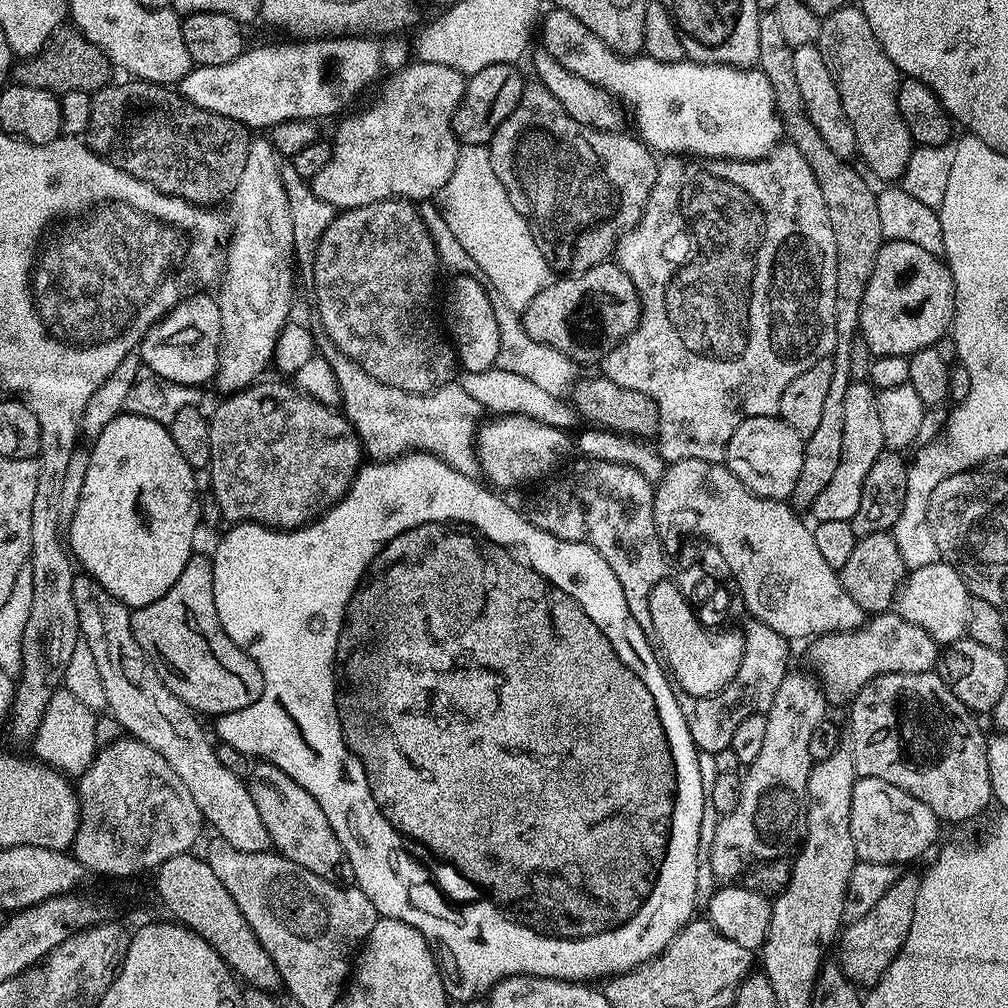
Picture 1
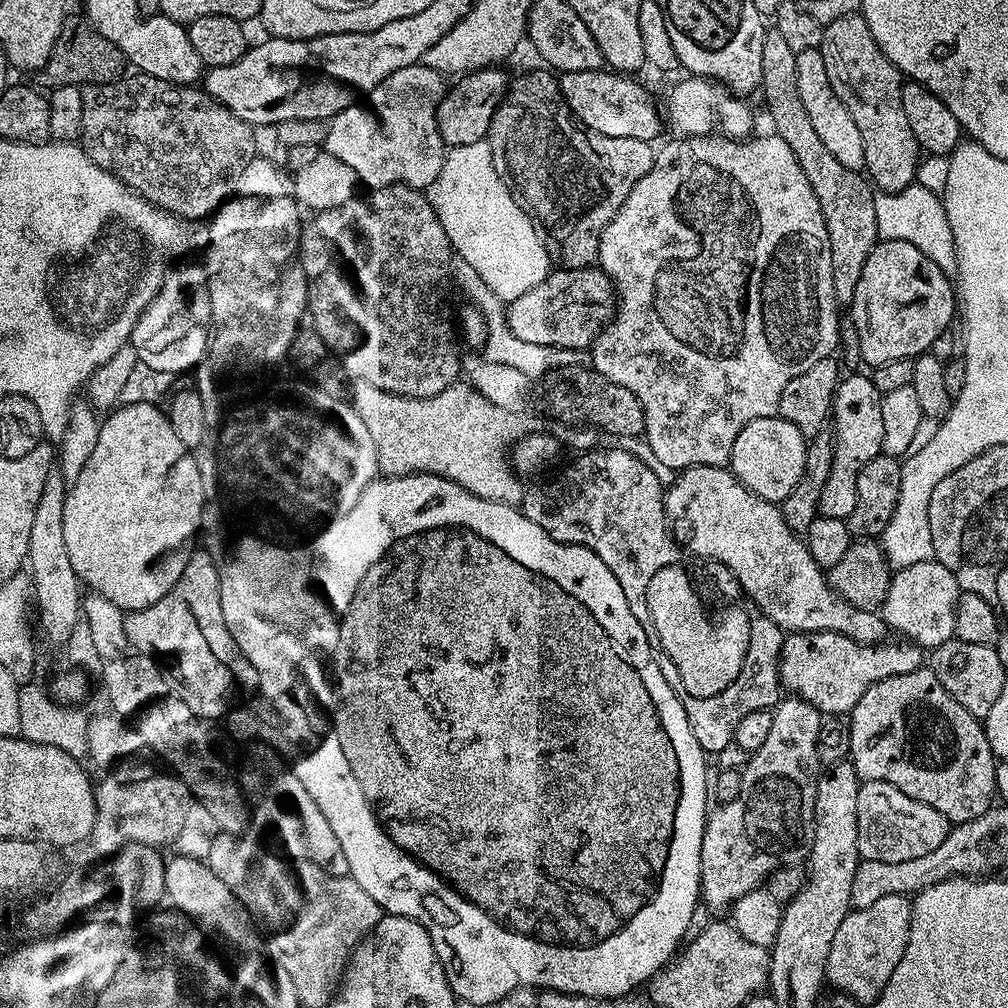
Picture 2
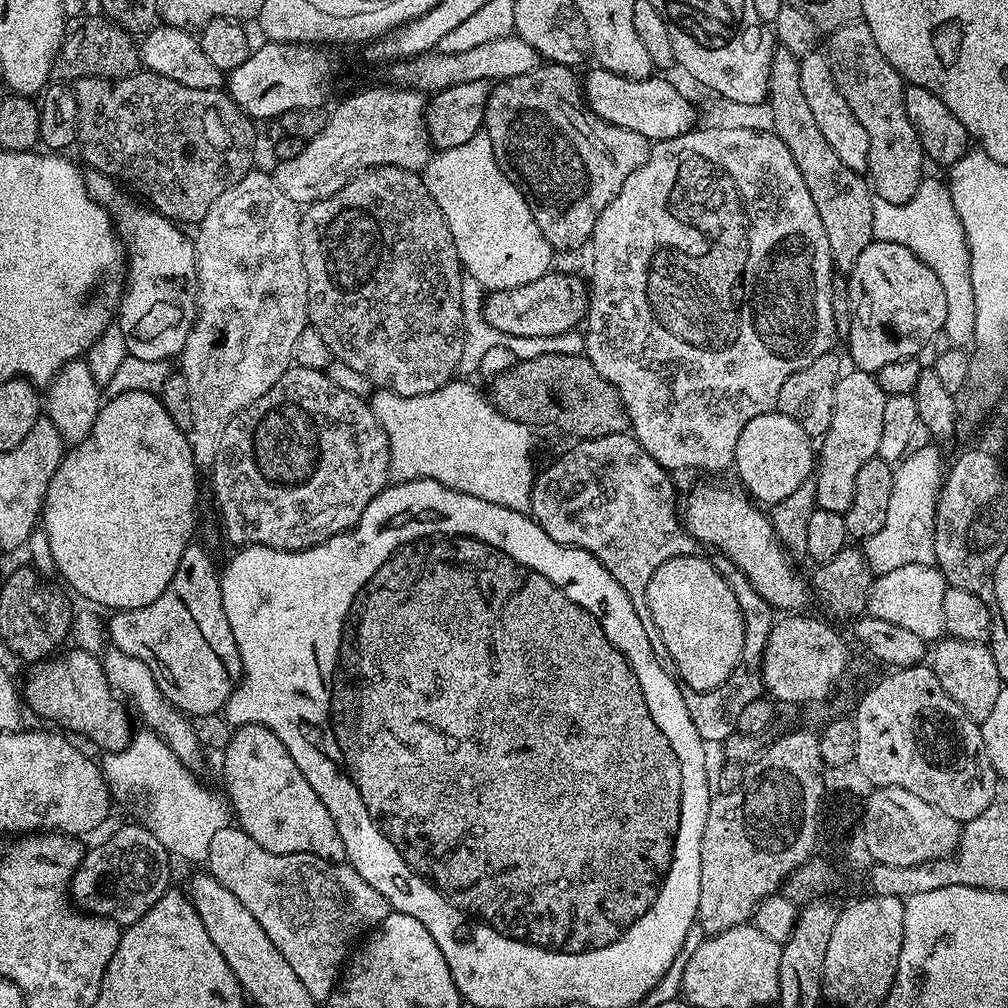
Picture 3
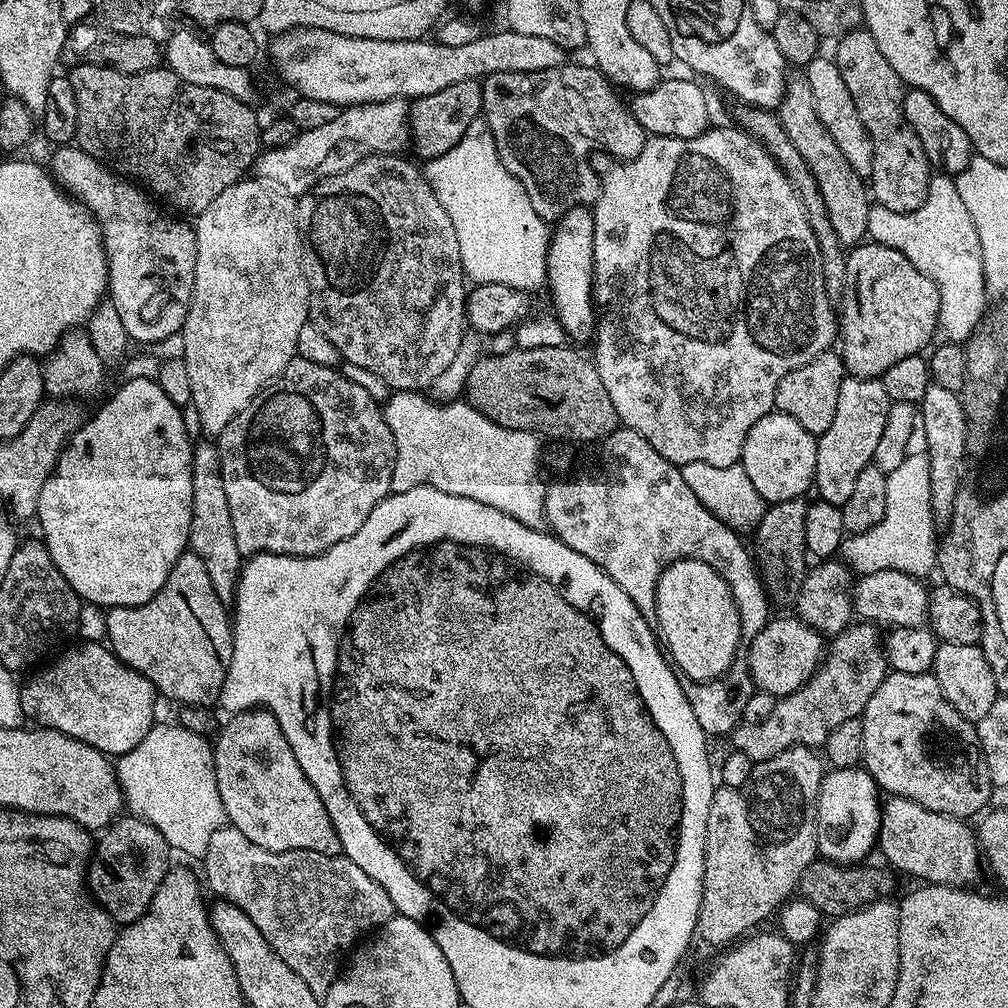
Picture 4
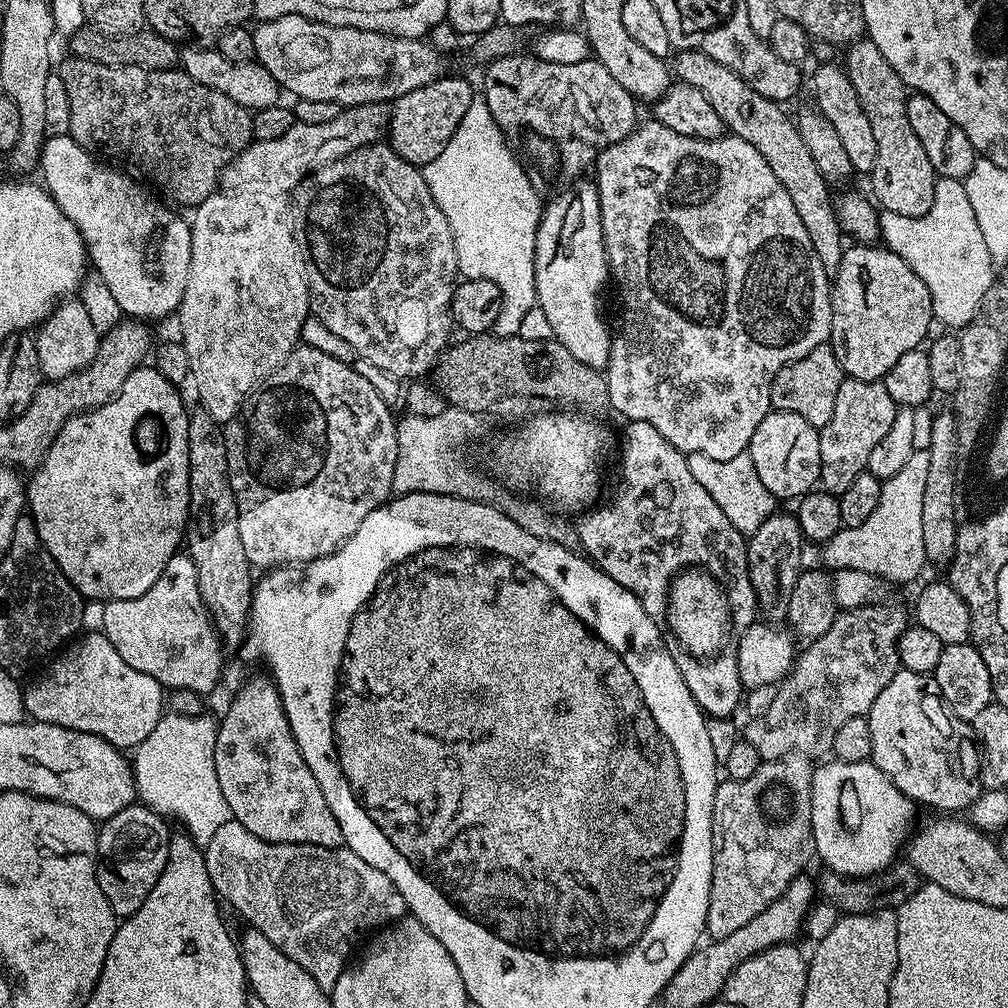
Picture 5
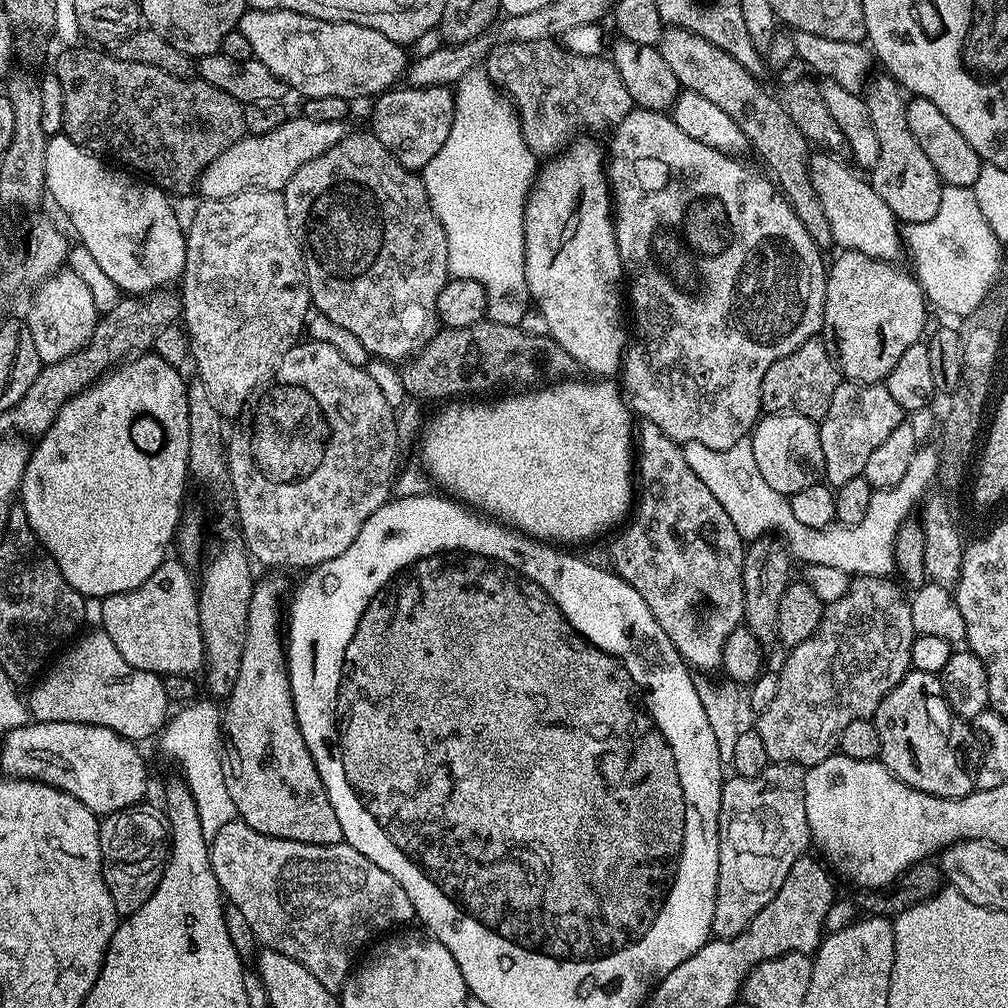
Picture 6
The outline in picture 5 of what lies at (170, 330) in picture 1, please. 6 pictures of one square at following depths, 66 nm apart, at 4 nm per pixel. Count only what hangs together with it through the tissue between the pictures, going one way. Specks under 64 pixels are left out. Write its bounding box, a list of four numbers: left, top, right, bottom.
[38,136,191,322]

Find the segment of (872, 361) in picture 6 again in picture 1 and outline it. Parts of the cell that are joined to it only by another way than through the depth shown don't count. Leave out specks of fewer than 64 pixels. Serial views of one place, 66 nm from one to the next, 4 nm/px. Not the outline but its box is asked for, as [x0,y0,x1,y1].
[859,240,956,357]

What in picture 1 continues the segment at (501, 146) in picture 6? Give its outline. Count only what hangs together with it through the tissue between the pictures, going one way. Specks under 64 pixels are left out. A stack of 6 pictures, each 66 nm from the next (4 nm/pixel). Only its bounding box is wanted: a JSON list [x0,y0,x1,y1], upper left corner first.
[438,144,554,313]

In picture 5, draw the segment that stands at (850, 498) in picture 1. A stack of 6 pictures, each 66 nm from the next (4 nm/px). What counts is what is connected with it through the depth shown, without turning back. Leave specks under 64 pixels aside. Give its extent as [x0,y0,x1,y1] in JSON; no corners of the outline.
[819,378,897,497]

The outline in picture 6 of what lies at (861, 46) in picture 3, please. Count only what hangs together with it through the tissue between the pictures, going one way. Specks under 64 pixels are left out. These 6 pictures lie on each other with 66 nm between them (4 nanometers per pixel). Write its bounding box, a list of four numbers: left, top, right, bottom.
[862,74,945,225]

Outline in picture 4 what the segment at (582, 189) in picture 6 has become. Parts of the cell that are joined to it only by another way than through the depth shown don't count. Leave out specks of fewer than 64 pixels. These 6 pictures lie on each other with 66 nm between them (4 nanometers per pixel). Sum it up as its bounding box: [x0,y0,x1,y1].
[546,207,596,341]

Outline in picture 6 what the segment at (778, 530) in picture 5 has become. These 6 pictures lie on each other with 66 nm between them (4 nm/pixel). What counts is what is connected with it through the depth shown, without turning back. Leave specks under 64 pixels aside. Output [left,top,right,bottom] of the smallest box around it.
[742,534,794,646]

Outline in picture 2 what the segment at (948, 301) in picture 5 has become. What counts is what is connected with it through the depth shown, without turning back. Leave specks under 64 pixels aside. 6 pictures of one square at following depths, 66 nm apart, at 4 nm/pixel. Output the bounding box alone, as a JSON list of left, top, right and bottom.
[874,182,956,274]

